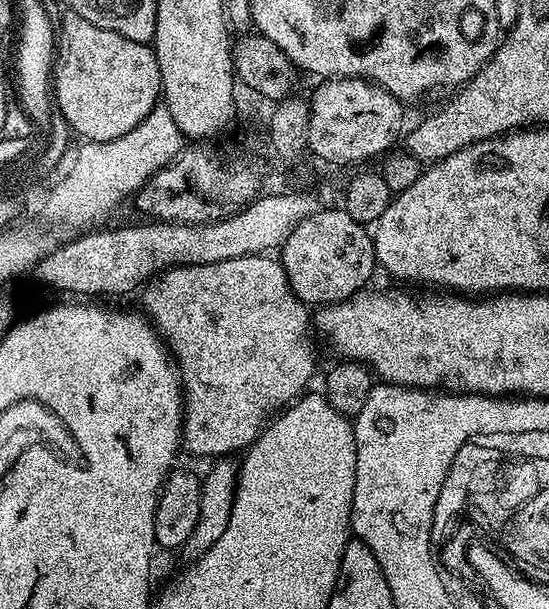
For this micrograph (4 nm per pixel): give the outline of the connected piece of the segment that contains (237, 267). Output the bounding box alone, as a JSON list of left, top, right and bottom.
[142,254,316,458]

